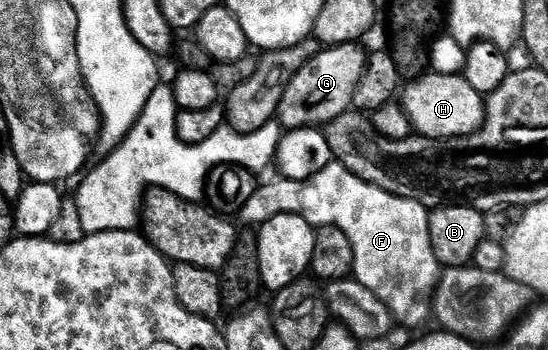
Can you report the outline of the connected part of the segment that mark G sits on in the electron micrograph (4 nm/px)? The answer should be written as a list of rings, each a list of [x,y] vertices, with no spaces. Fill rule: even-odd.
[[[355,42],[352,44],[335,44],[323,47],[321,50],[318,50],[322,52],[316,53],[302,69],[299,70],[298,68],[285,88],[282,89],[282,96],[277,106],[277,123],[286,130],[325,126],[331,120],[335,120],[336,117],[351,111],[354,102],[354,91],[366,69],[366,61],[368,59],[367,49],[362,49],[362,46],[361,43]]]

